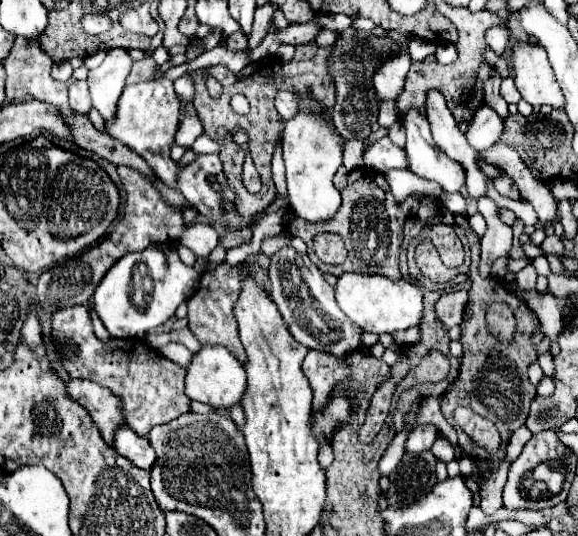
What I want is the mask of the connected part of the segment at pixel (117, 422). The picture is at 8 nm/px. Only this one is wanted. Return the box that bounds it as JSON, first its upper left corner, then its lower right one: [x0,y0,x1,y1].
[69,379,125,445]

